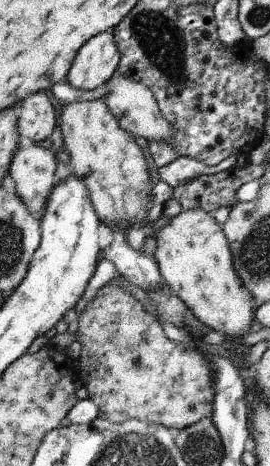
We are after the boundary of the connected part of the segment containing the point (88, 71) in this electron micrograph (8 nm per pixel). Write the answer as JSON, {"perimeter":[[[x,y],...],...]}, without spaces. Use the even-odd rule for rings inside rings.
{"perimeter":[[[110,31],[92,37],[75,58],[67,82],[78,90],[90,91],[100,87],[117,72],[120,55],[114,34]]]}

